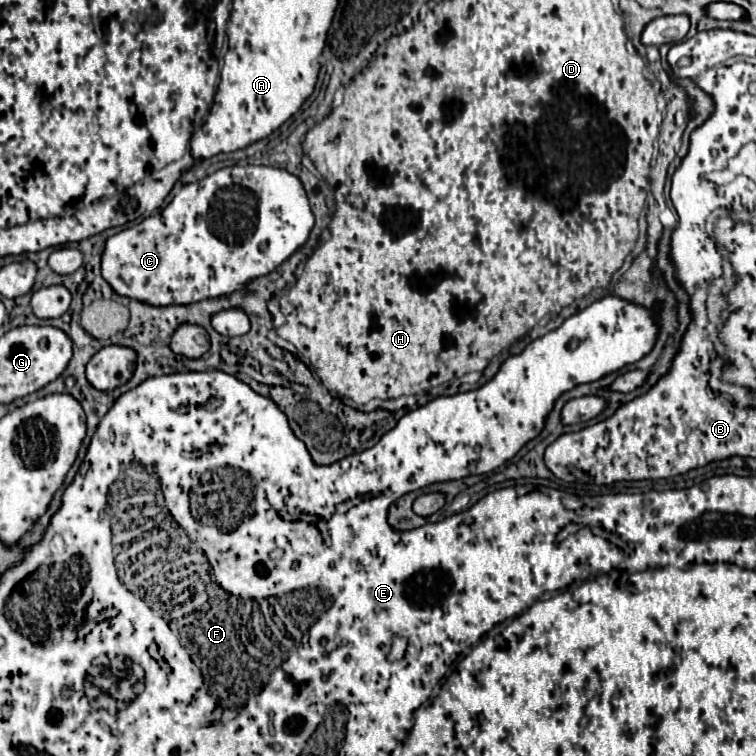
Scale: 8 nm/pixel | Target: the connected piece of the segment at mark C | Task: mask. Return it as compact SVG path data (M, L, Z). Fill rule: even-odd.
M230 166L230 168L222 168L222 170L206 176L200 182L186 184L160 214L146 218L142 224L138 224L134 228L126 228L126 230L110 236L106 240L106 248L102 254L102 276L118 296L126 296L130 300L138 300L138 302L144 302L150 306L172 306L172 304L184 304L186 306L186 304L200 302L206 298L230 296L234 290L242 290L254 278L270 274L284 260L288 260L298 248L302 248L306 244L312 228L314 228L314 214L310 210L308 196L304 192L304 186L302 186L298 176L294 176L282 168L272 168L272 166Z

